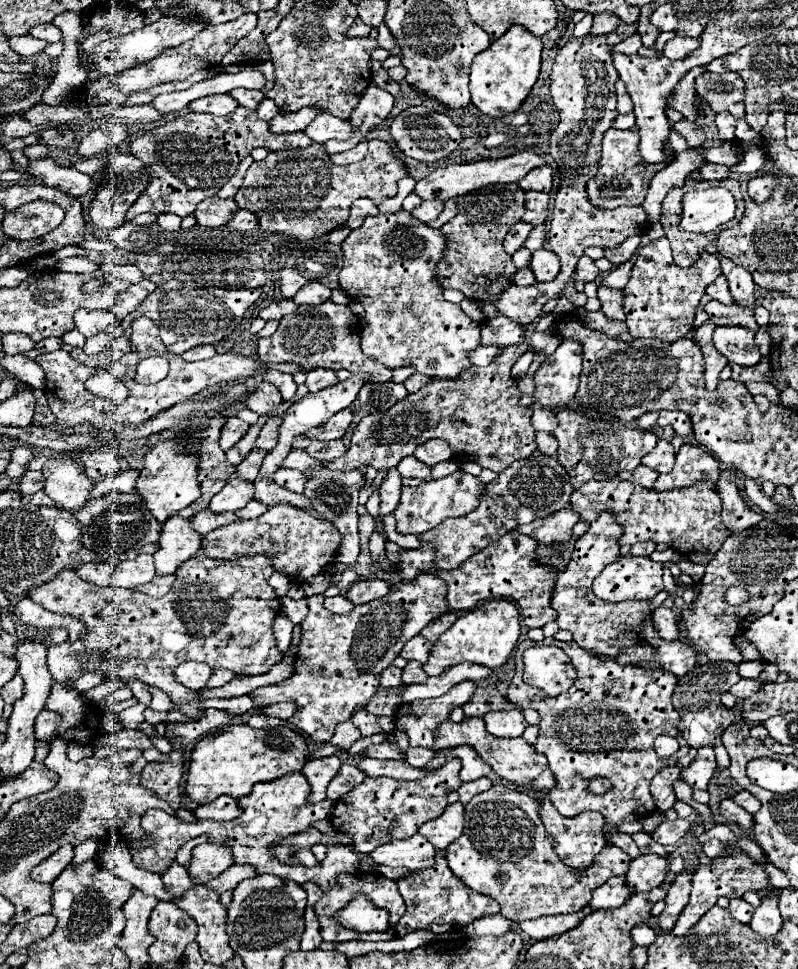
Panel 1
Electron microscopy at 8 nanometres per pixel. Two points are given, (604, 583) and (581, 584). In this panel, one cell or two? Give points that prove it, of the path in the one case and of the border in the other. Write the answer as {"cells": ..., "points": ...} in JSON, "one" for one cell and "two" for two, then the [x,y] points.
{"cells":"two","points":[[620,556],[614,564],[606,566],[603,572],[595,578],[592,584],[594,594],[607,602],[614,603],[629,600],[651,600]]}

